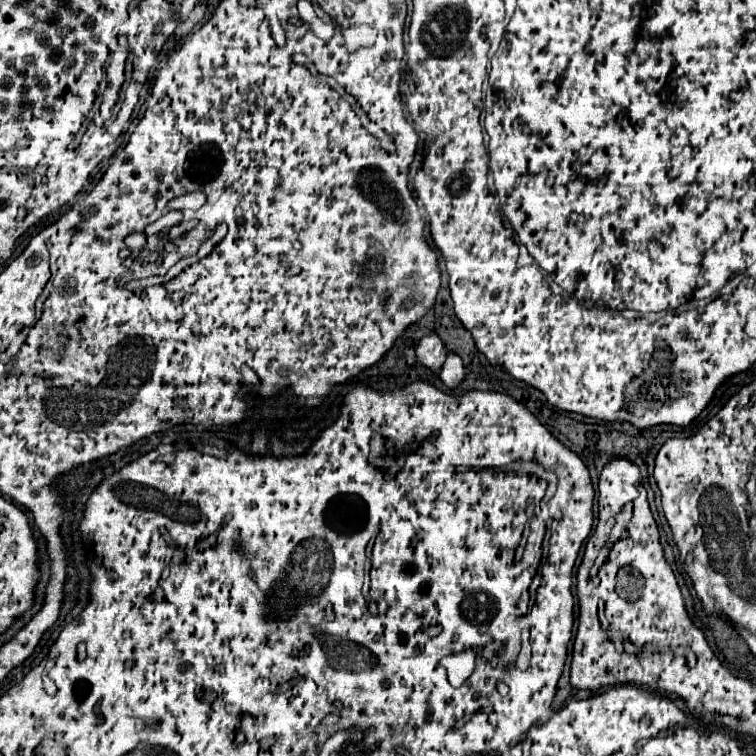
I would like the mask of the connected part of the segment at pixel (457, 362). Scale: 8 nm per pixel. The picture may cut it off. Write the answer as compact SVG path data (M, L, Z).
M448 353L448 359L440 371L440 379L444 381L444 385L448 389L456 389L462 385L462 381L466 379L466 371L462 365L462 359L458 359L456 353Z

